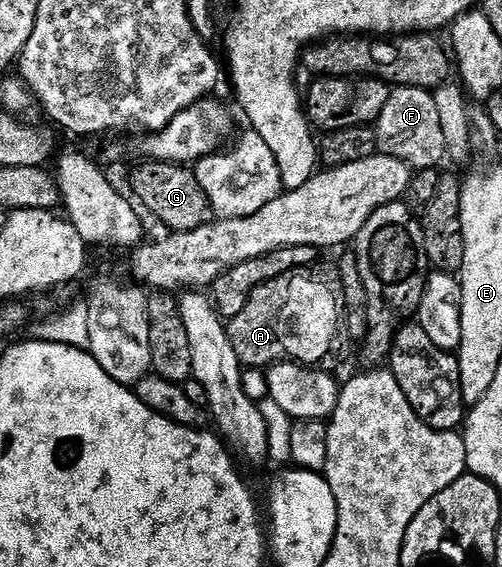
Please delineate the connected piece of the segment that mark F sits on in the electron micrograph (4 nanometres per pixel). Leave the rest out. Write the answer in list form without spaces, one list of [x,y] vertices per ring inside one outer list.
[[[394,87],[387,98],[387,106],[383,106],[383,114],[379,114],[376,122],[377,151],[391,158],[401,159],[413,170],[436,168],[441,159],[446,159],[447,149],[443,138],[443,122],[439,120],[439,110],[435,106],[433,92],[424,88]]]

